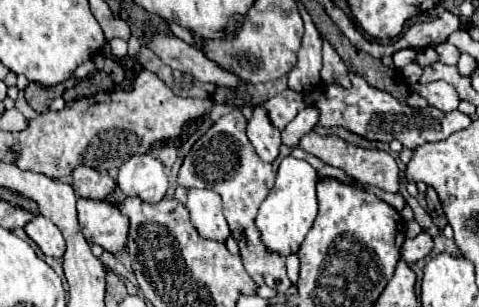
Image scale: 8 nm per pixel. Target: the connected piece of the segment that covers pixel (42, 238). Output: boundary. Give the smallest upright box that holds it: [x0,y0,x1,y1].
[23,215,65,259]

